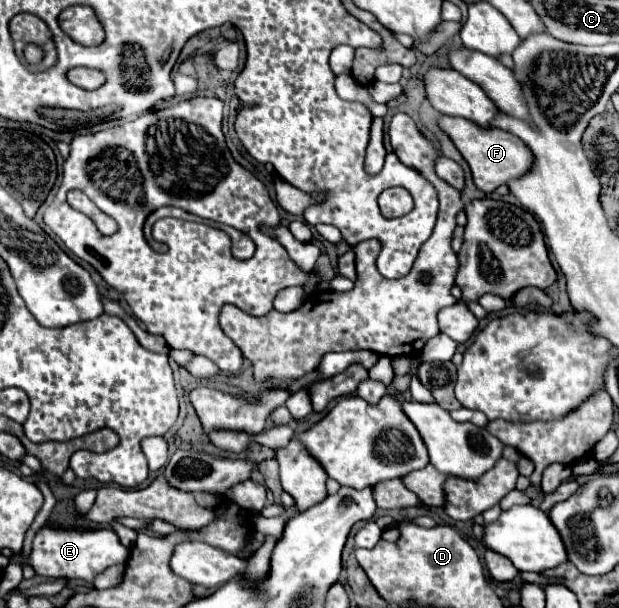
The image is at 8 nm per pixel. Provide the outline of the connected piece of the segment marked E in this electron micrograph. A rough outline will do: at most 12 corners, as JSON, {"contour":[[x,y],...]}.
{"contour":[[39,529],[29,563],[93,579],[129,559],[113,529]]}

